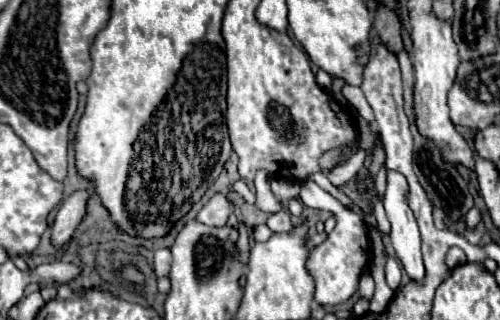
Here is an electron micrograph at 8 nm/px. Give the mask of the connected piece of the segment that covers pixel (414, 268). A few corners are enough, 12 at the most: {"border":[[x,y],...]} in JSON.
{"border":[[387,170],[385,212],[391,244],[413,280],[425,274],[409,182]]}

